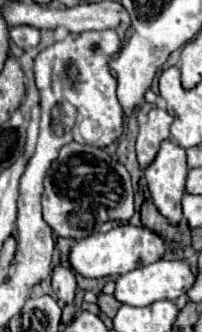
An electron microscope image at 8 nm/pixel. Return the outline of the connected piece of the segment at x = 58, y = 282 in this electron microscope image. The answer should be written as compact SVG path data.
M57 265L55 271L53 271L53 291L55 291L55 295L57 295L59 307L65 307L67 303L73 301L75 289L77 289L75 273L73 273L69 267Z

